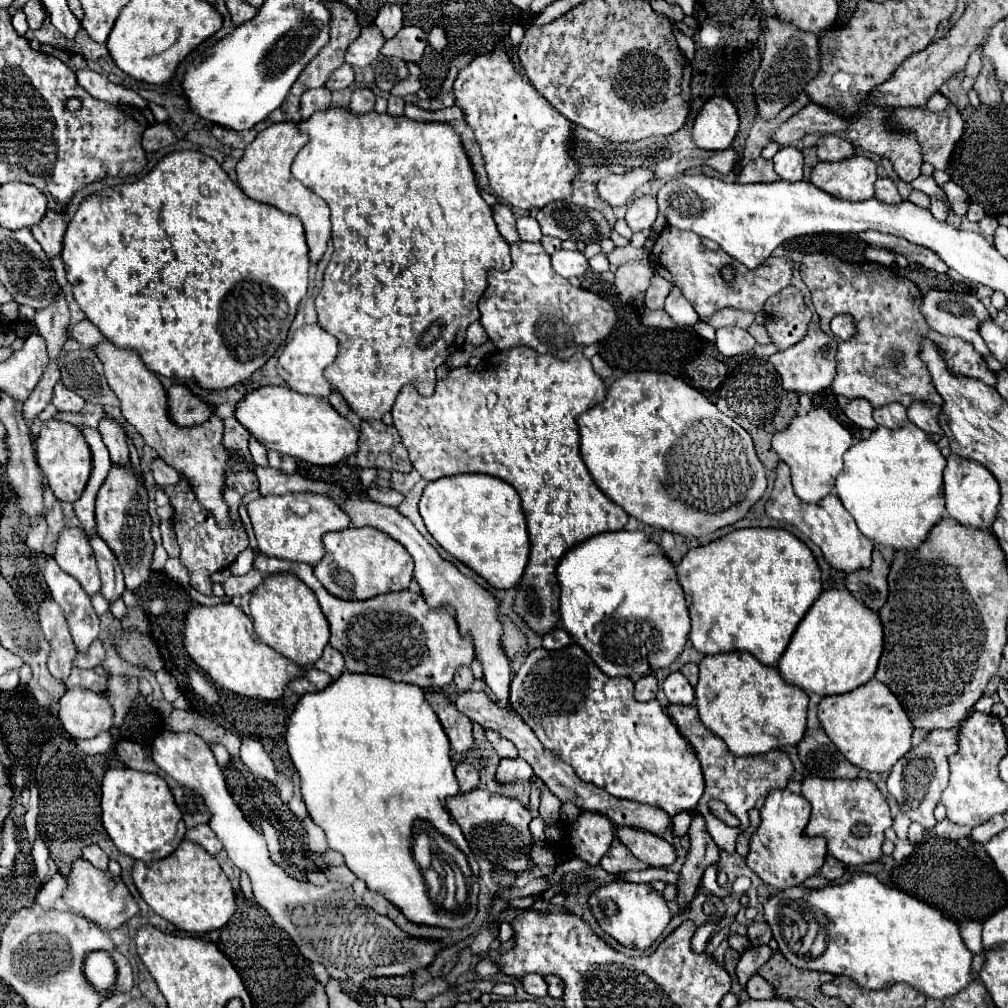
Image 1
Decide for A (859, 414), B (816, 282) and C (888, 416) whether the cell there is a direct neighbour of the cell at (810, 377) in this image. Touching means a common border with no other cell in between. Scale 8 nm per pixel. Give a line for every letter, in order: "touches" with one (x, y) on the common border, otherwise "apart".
A: apart
B: touches (836, 363)
C: apart

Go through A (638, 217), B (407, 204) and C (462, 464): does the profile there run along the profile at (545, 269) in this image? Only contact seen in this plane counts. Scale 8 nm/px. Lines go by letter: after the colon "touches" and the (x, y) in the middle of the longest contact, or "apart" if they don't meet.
A: apart
B: touches (487, 281)
C: touches (540, 353)

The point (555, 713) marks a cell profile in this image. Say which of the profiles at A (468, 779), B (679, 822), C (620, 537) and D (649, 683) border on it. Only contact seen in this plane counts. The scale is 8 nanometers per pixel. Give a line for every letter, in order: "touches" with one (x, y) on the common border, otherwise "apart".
A: apart
B: touches (679, 811)
C: touches (596, 663)
D: touches (637, 699)

